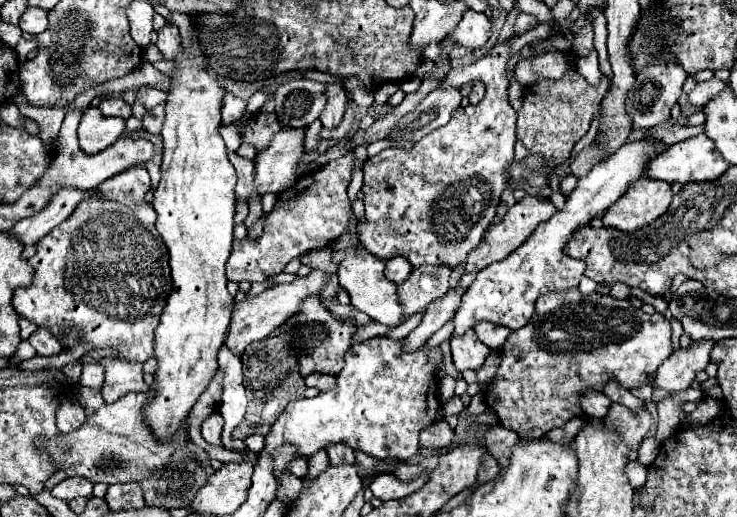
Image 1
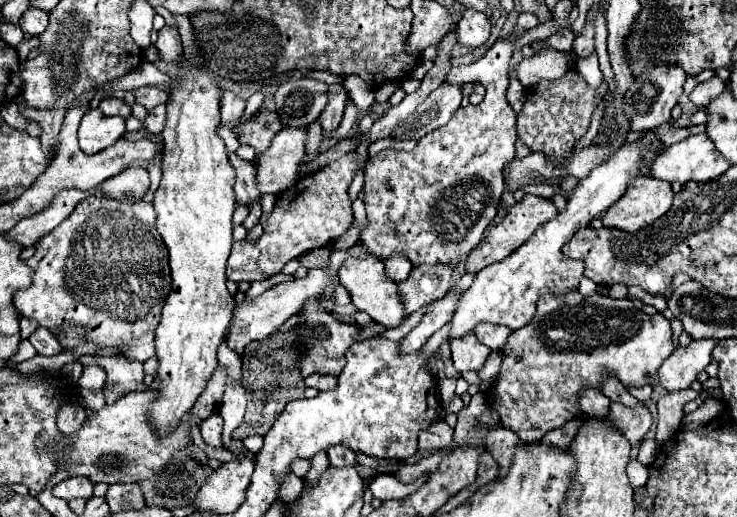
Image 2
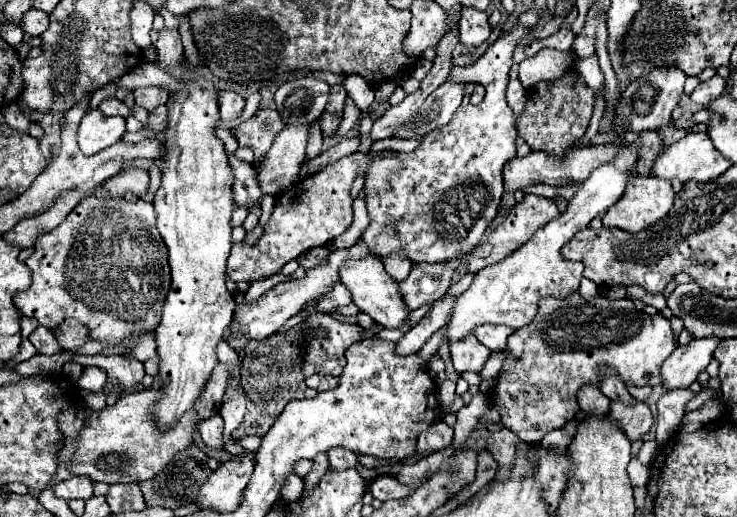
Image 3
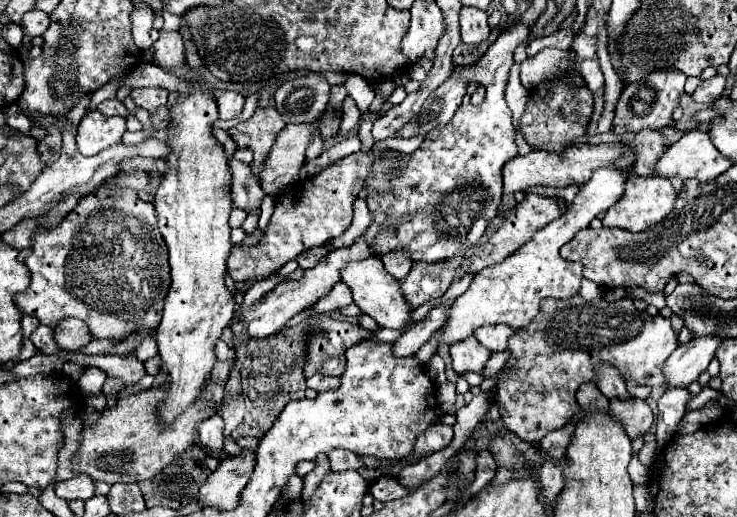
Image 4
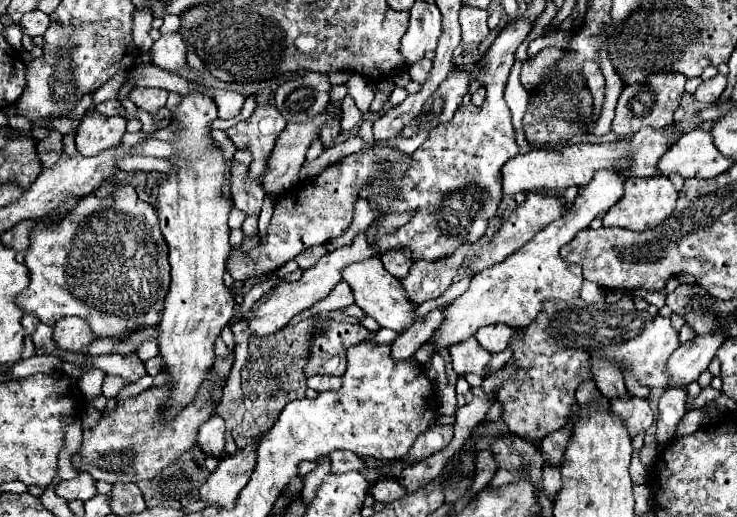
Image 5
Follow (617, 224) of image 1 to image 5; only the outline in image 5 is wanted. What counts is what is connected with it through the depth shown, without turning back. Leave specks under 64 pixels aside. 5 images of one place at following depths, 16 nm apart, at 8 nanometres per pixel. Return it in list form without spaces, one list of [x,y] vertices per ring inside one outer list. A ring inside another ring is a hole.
[[[652,176],[652,178],[628,178],[626,180],[626,186],[624,186],[624,196],[618,200],[616,206],[612,206],[606,216],[602,218],[604,226],[618,226],[618,228],[626,228],[626,230],[634,230],[634,232],[640,232],[640,230],[648,230],[648,228],[654,228],[656,224],[664,222],[674,206],[676,206],[676,198],[678,198],[678,192],[674,190],[672,182],[664,176]]]

